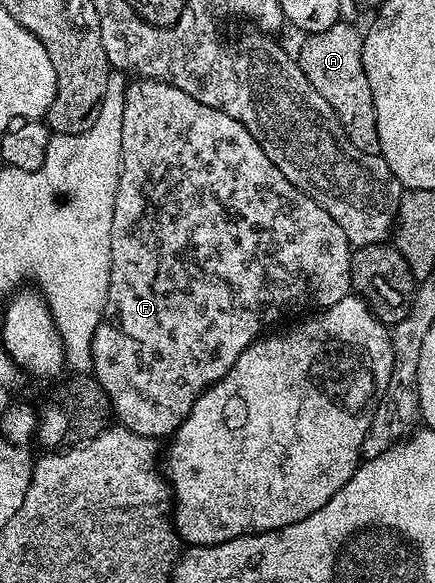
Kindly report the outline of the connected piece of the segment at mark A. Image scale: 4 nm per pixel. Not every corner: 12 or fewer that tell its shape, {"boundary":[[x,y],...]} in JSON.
{"boundary":[[340,19],[297,60],[357,151],[378,153],[363,33]]}

